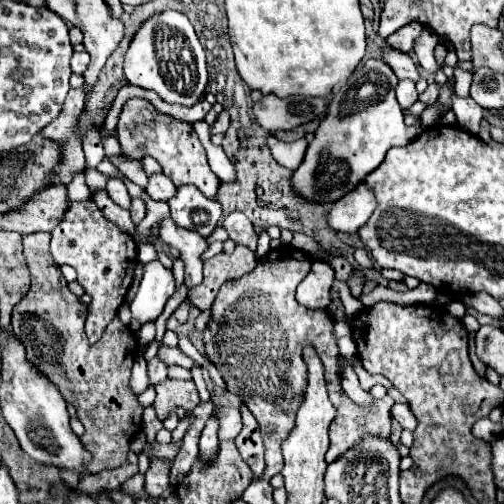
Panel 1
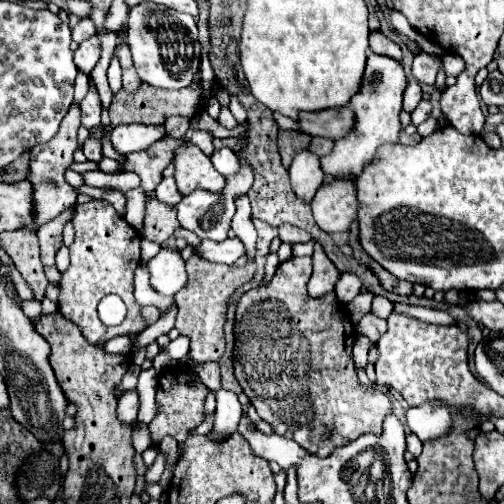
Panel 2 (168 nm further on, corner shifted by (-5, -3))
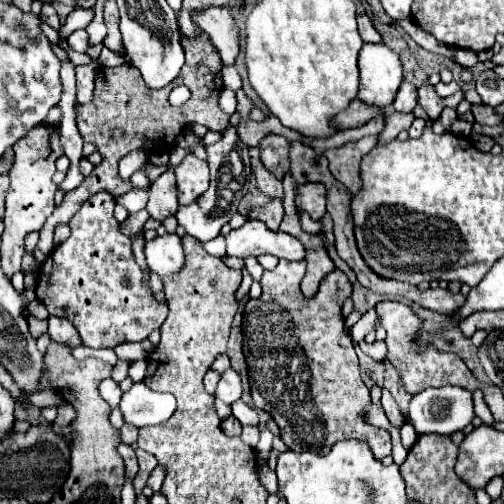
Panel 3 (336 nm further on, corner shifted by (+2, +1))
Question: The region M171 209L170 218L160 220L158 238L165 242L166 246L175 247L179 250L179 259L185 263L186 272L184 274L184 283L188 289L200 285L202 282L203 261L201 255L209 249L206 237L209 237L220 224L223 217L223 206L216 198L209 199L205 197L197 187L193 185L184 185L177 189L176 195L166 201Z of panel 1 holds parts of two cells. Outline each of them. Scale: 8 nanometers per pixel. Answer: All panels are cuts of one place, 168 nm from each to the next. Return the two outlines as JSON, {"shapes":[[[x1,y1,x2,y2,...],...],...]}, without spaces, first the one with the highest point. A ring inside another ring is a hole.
{"shapes":[[[193,185,179,187,176,195,166,202,171,209,172,221,183,229,201,234,202,237,209,237,223,217,223,206,220,201,205,197]],[[163,218,159,221,158,238,165,242,166,246,175,247,179,250,179,259,185,263,186,272,184,283,188,289,200,285,202,282,203,261,201,255,209,249,206,237,201,234,179,227,170,218]]]}

